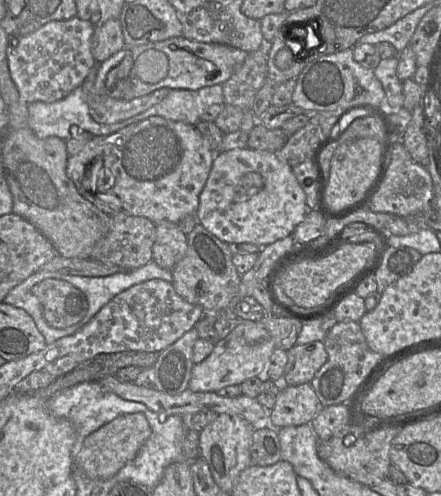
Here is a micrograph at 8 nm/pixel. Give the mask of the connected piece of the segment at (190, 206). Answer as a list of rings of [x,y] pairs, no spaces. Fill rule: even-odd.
[[[152,116],[138,123],[126,126],[112,134],[105,136],[93,136],[78,154],[69,156],[66,167],[66,174],[74,182],[79,194],[94,205],[95,200],[90,196],[90,193],[93,193],[93,188],[95,191],[98,191],[100,187],[108,188],[109,193],[118,191],[118,199],[120,200],[120,204],[122,206],[121,211],[123,212],[126,212],[133,216],[145,217],[155,224],[163,221],[179,223],[179,221],[185,216],[196,213],[199,206],[199,196],[209,176],[214,160],[214,155],[215,153],[208,147],[207,142],[204,140],[195,126],[181,121],[168,120],[160,116]],[[99,160],[102,160],[103,165],[100,167],[100,172],[98,175],[93,176],[92,172],[90,171],[90,175],[92,176],[90,178],[89,175],[86,176],[88,165],[91,165],[93,162],[98,162]]]

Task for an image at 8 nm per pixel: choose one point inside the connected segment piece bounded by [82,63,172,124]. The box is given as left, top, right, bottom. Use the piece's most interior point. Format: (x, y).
(103, 109)

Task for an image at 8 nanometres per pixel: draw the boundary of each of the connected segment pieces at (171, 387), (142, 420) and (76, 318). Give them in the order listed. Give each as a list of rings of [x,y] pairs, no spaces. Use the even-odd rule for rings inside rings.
[[[196,328],[184,333],[162,350],[154,365],[154,388],[170,395],[180,394],[189,387],[193,363],[193,347],[198,339]]]
[[[142,413],[122,414],[101,426],[83,442],[75,458],[75,467],[92,479],[109,479],[133,460],[152,433],[146,416]]]
[[[49,278],[31,288],[43,306],[46,322],[54,328],[67,328],[79,323],[87,313],[85,295],[70,283]]]

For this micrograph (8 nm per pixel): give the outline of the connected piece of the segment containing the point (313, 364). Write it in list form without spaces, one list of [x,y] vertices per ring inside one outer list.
[[[313,341],[294,345],[287,350],[282,385],[296,386],[310,383],[317,371],[327,361],[327,352],[323,341]]]

